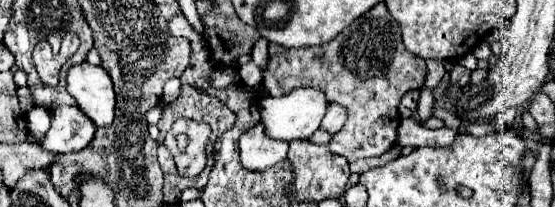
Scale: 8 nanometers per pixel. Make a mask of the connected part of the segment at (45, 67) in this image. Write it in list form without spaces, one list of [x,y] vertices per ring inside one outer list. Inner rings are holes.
[[[40,40],[38,46],[34,48],[34,64],[36,64],[36,70],[40,74],[40,80],[46,86],[56,86],[58,84],[58,74],[60,74],[62,62],[64,62],[62,56],[52,52],[48,40]]]

